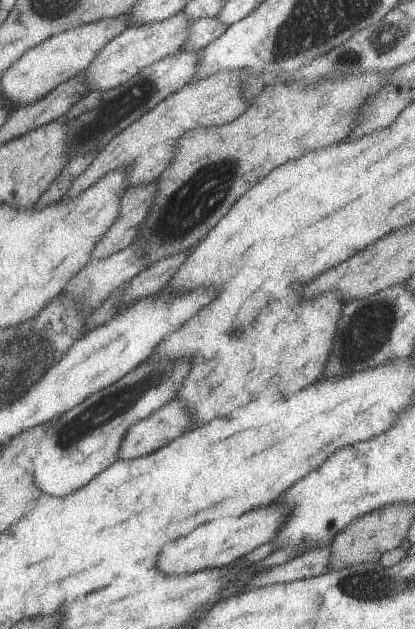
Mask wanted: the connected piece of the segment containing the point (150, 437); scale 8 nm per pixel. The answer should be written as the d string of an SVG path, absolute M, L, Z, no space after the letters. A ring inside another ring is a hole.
M173 398L129 427L120 443L118 459L137 459L153 453L191 427L189 411L181 407L181 399Z

